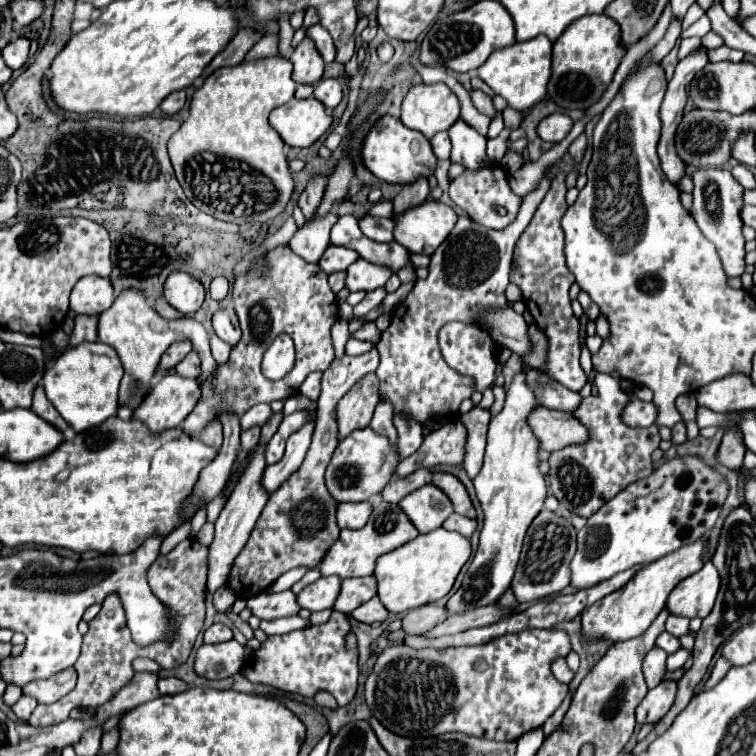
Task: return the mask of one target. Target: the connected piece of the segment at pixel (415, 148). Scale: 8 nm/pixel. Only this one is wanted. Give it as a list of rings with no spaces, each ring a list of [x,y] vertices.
[[[388,114],[378,118],[378,122],[366,134],[362,142],[360,158],[362,158],[362,164],[376,178],[384,182],[392,182],[392,184],[414,182],[418,176],[430,176],[436,168],[436,156],[432,152],[430,142],[420,132],[406,128],[400,118],[394,118]]]

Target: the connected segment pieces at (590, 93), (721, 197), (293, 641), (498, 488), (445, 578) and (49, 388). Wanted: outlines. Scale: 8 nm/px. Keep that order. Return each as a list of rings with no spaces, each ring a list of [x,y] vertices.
[[[584,16],[562,32],[552,46],[552,76],[548,82],[548,96],[560,108],[586,110],[600,100],[606,86],[624,58],[626,48],[620,44],[620,28],[608,16]]]
[[[698,168],[692,174],[694,182],[694,204],[690,214],[694,216],[696,224],[700,226],[702,234],[716,246],[724,272],[728,278],[732,276],[742,276],[744,274],[744,236],[742,236],[742,218],[740,210],[744,206],[742,194],[744,188],[734,180],[730,170],[726,168]]]
[[[332,612],[326,624],[306,626],[282,636],[268,636],[254,652],[254,662],[246,662],[242,674],[254,684],[266,684],[276,690],[314,698],[320,690],[330,692],[338,706],[346,706],[358,688],[358,648],[346,648],[350,618],[342,612]]]
[[[522,368],[514,376],[510,388],[506,390],[504,408],[490,420],[484,466],[474,478],[476,496],[484,512],[484,526],[480,530],[480,544],[472,564],[468,566],[464,582],[446,604],[448,612],[452,614],[472,610],[476,606],[496,604],[498,598],[510,588],[524,534],[538,512],[544,508],[544,500],[548,496],[548,482],[538,470],[540,440],[528,426],[530,412],[540,406],[534,388],[526,384],[528,370],[530,368]]]
[[[438,528],[424,536],[418,536],[376,560],[374,576],[378,582],[378,598],[392,614],[436,602],[452,590],[452,584],[464,562],[470,558],[470,552],[472,550],[468,538],[460,536],[458,532]]]
[[[82,342],[56,358],[56,362],[44,372],[44,392],[56,406],[60,416],[76,430],[98,426],[118,410],[118,386],[122,380],[122,364],[114,348],[102,342]]]

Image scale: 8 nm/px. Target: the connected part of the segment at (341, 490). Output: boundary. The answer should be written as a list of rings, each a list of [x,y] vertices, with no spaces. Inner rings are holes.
[[[368,426],[340,440],[326,468],[326,486],[340,502],[364,502],[382,492],[382,488],[394,478],[398,464],[400,456],[396,446],[388,440],[388,436],[378,434]]]

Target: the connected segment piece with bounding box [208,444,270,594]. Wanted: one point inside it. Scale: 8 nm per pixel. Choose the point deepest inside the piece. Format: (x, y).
(236, 521)

